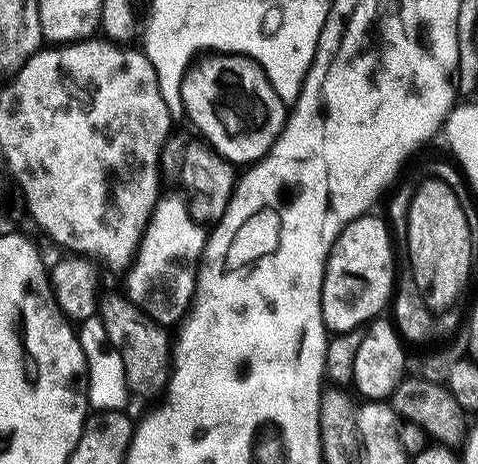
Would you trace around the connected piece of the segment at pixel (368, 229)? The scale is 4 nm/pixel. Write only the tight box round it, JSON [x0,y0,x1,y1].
[321,214,397,333]

